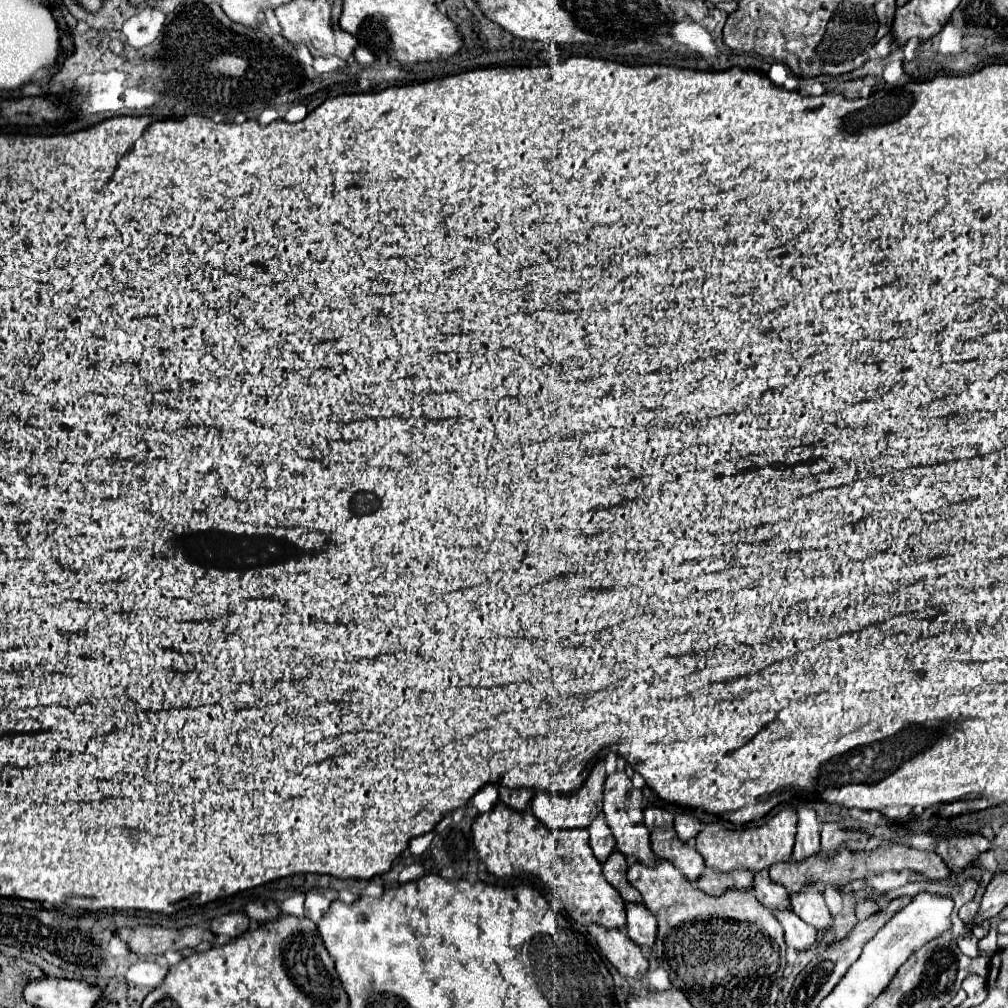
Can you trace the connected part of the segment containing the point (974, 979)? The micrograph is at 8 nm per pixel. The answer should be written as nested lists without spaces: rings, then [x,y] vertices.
[[[968,975],[965,978],[964,989],[968,993],[968,1001],[984,1001],[986,999],[986,977],[980,975]]]

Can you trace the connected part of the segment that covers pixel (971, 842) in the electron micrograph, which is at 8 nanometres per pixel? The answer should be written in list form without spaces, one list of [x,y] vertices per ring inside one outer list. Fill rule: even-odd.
[[[976,833],[976,835],[952,837],[952,839],[938,839],[936,853],[954,873],[962,873],[978,859],[980,853],[988,849],[990,849],[990,841],[984,839],[980,833]]]

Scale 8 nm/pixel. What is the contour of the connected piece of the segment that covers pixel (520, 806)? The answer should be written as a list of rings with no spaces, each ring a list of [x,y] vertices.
[[[498,787],[500,791],[500,803],[504,803],[508,809],[514,811],[524,811],[534,795],[532,789],[506,789],[506,787]]]

